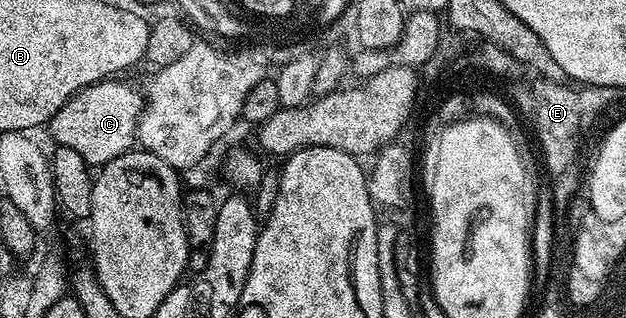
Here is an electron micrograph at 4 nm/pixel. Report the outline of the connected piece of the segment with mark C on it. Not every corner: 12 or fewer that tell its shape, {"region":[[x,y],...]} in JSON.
{"region":[[124,80],[80,90],[51,141],[99,168],[137,145],[145,95]]}

